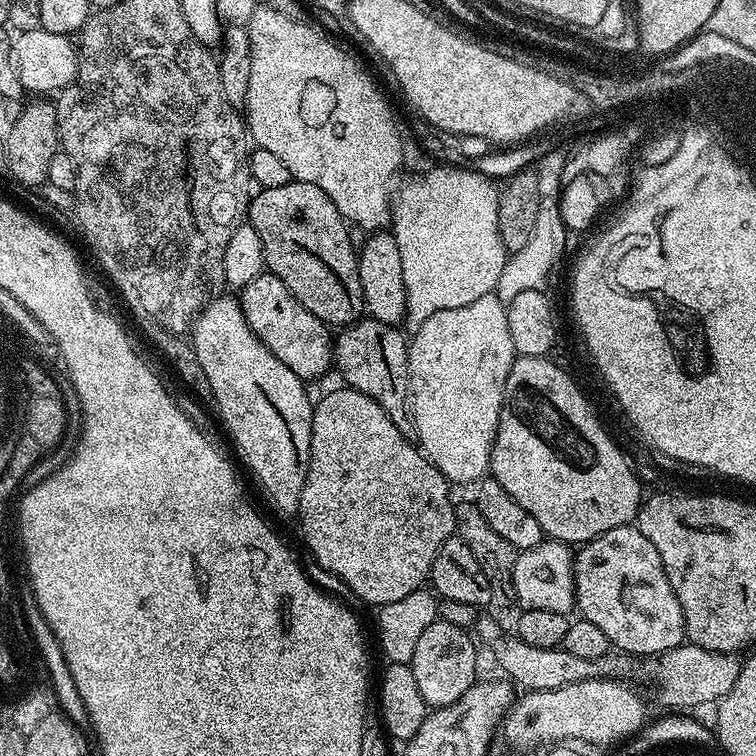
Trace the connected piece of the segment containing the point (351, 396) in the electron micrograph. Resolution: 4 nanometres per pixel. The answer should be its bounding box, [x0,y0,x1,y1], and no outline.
[300,387,456,606]

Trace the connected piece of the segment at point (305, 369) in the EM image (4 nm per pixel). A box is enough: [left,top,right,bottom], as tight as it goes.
[239,270,334,382]

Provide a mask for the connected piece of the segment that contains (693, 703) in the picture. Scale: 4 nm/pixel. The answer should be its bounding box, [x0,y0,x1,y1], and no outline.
[640,644,742,710]

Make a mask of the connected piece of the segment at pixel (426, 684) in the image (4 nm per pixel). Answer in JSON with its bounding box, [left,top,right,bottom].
[410,618,477,709]

